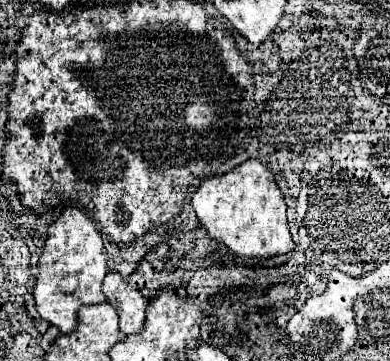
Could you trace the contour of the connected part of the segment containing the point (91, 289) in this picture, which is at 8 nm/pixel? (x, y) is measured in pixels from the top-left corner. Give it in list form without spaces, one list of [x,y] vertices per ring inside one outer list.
[[[68,207],[58,217],[58,221],[50,225],[48,239],[38,265],[40,265],[40,273],[34,287],[36,309],[40,317],[50,325],[58,327],[60,333],[68,335],[76,329],[78,309],[82,305],[106,301],[106,295],[102,293],[102,281],[108,273],[106,249],[102,245],[100,233],[96,231],[94,223],[84,211],[76,207]]]

